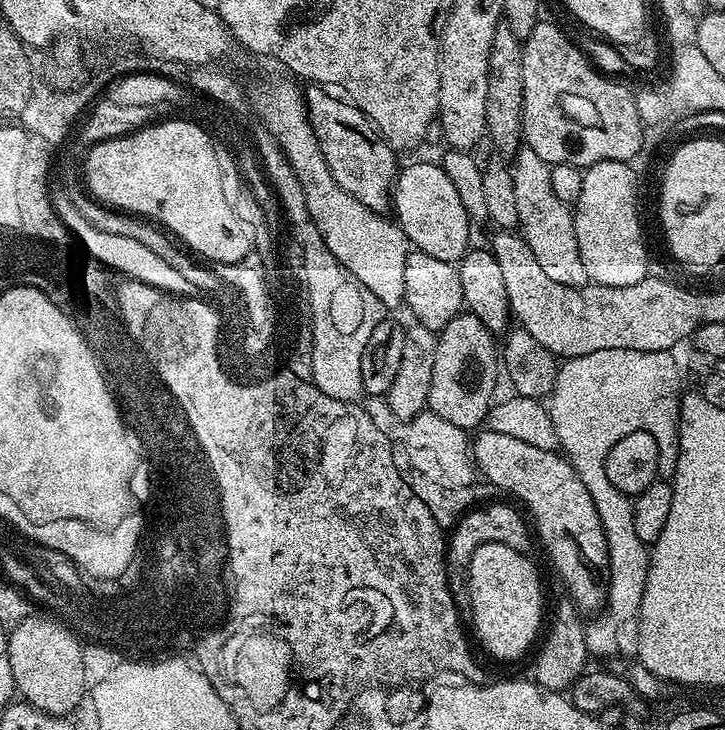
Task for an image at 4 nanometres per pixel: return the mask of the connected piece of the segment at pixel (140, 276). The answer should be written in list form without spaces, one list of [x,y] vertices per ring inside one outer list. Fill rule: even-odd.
[[[53,184],[49,192],[59,220],[79,242],[85,253],[96,256],[111,271],[120,273],[129,279],[140,280],[152,288],[158,288],[177,296],[195,297],[197,295],[197,288],[188,278],[183,277],[174,266],[167,265],[158,254],[154,253],[154,250],[147,249],[142,242],[135,241],[134,238],[125,238],[122,234],[103,233],[102,230],[87,222],[74,206],[72,195],[65,185]]]

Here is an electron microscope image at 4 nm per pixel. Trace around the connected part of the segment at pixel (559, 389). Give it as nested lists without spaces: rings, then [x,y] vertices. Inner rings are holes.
[[[594,350],[594,354],[565,359],[559,365],[546,404],[557,432],[559,451],[578,478],[582,478],[582,486],[590,490],[604,531],[608,599],[598,616],[600,624],[592,624],[584,632],[584,647],[596,656],[610,655],[616,648],[616,635],[639,617],[650,559],[649,549],[634,534],[633,501],[606,478],[606,454],[626,434],[649,432],[658,442],[661,473],[675,477],[680,452],[682,387],[672,355],[671,351]]]

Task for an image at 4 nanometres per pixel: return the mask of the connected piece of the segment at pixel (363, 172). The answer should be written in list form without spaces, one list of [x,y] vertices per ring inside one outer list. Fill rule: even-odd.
[[[324,86],[303,89],[304,104],[308,108],[308,123],[318,138],[318,146],[334,174],[334,182],[346,190],[362,206],[372,212],[383,213],[390,204],[390,189],[398,175],[397,153],[384,141],[368,115],[351,100]]]

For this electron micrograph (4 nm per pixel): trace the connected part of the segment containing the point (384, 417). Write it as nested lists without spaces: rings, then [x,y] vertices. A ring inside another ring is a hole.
[[[384,398],[369,399],[366,407],[370,422],[374,422],[374,426],[378,426],[378,430],[385,432],[399,447],[400,444],[404,447],[413,470],[421,472],[428,479],[429,485],[438,488],[473,487],[472,479],[477,479],[478,469],[472,459],[470,436],[465,429],[454,426],[454,422],[438,418],[438,414],[431,410],[425,410],[418,413],[414,419],[401,422],[396,419]]]

